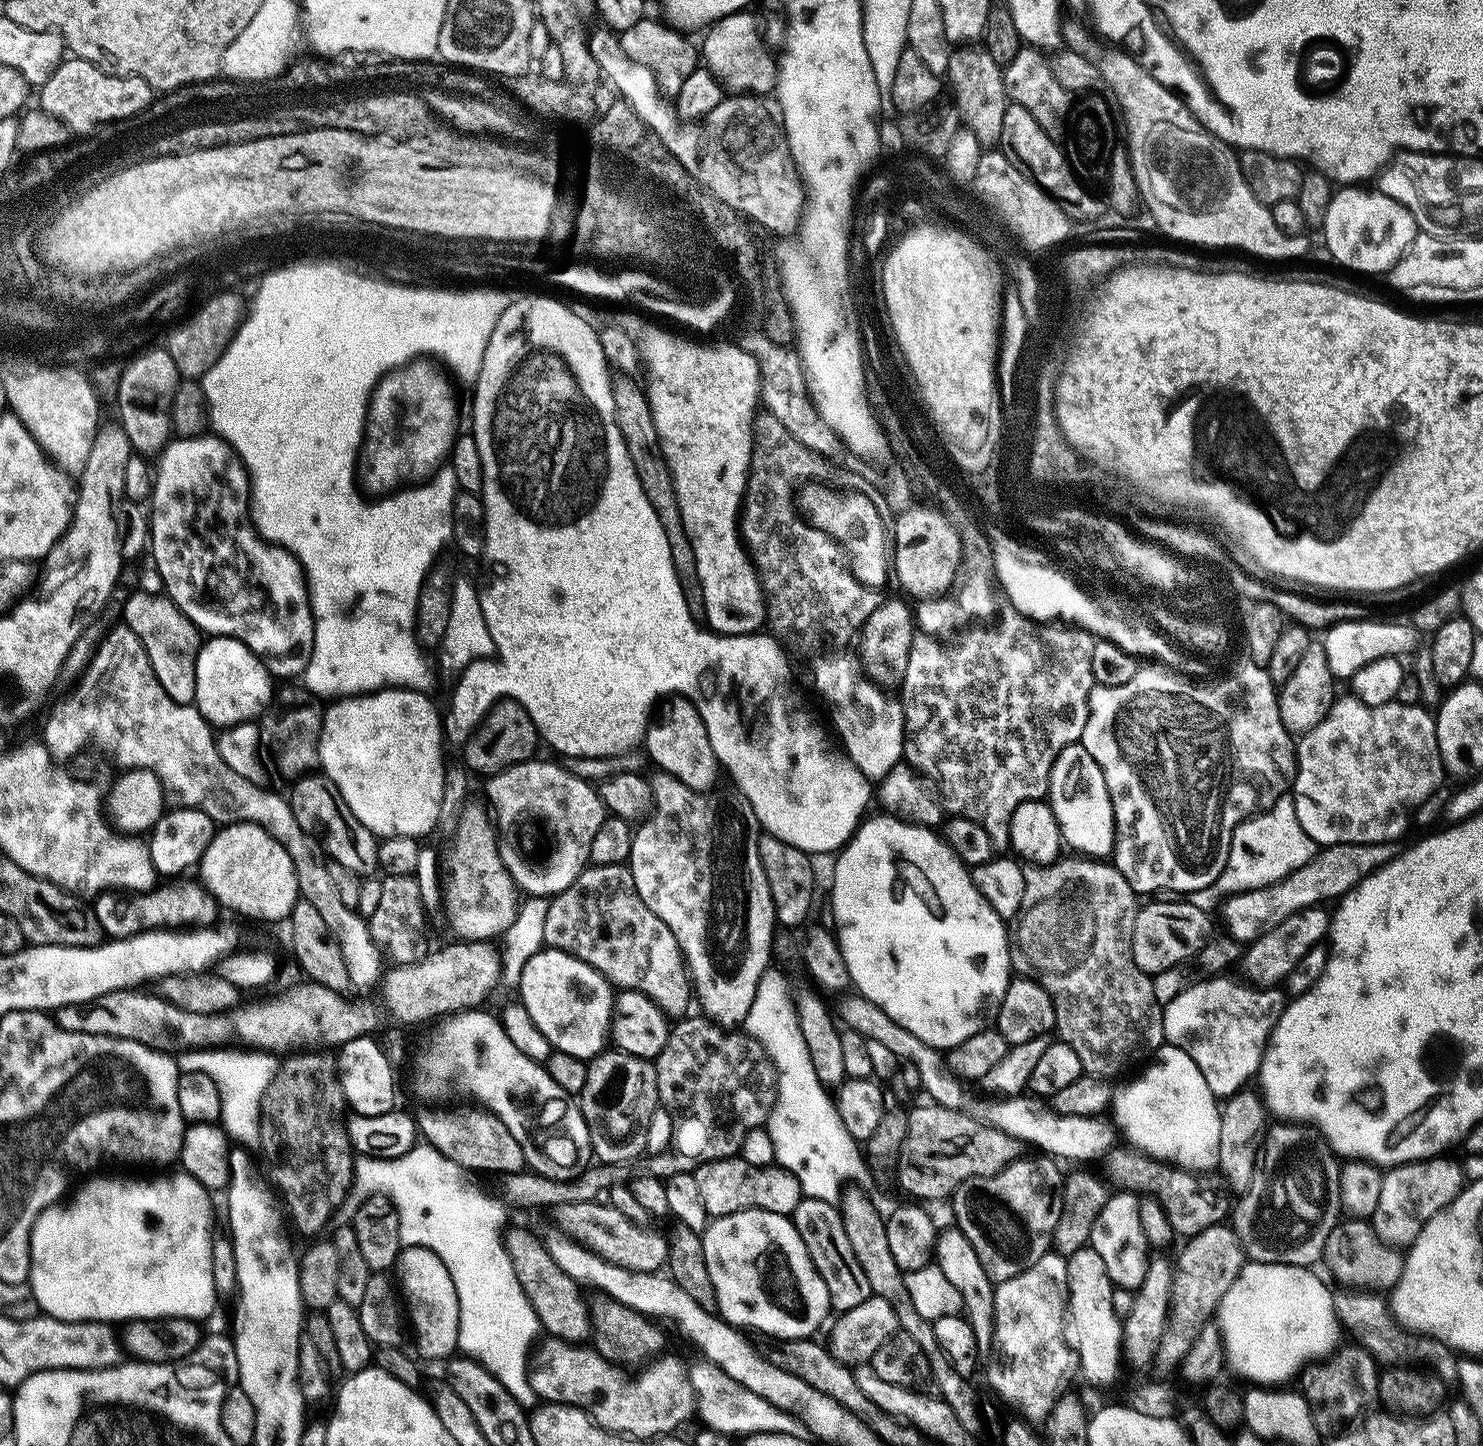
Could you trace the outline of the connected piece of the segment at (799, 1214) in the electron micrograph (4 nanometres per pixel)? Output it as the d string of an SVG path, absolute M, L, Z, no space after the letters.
M801 1198L793 1210L792 1225L798 1230L802 1242L807 1246L814 1266L828 1287L828 1303L837 1313L854 1310L854 1306L862 1306L866 1298L870 1298L872 1287L870 1278L866 1278L866 1270L862 1270L862 1262L858 1262L858 1254L854 1254L854 1246L850 1246L850 1234L846 1234L844 1220L836 1204Z

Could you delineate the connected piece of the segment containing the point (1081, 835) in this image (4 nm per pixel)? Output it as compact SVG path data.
M1083 743L1067 744L1058 754L1048 783L1047 799L1063 833L1080 844L1108 844L1114 840L1112 803L1106 790L1106 778L1084 749Z

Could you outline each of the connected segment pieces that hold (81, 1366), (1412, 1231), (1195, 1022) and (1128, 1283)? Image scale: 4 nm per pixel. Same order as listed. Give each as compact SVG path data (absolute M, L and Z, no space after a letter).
M41 1314L29 1320L9 1320L8 1327L8 1384L9 1389L19 1388L26 1377L35 1372L57 1370L99 1370L119 1365L122 1344L104 1322L77 1322L56 1320Z
M1441 1154L1431 1156L1429 1160L1412 1160L1409 1164L1398 1164L1384 1172L1382 1194L1370 1221L1381 1242L1397 1250L1407 1249L1418 1238L1426 1222L1430 1222L1434 1214L1452 1204L1454 1198L1466 1187L1461 1165L1448 1158Z
M1209 978L1190 986L1174 1002L1163 1005L1165 1041L1194 1058L1198 1070L1202 1070L1202 1078L1206 1078L1206 1086L1218 1098L1236 1095L1251 1076L1253 1079L1259 1073L1272 1025L1286 1003L1283 991L1239 988L1224 979Z
M1117 1191L1109 1195L1092 1231L1090 1247L1098 1250L1102 1263L1106 1266L1106 1274L1110 1274L1113 1285L1118 1288L1141 1288L1148 1273L1150 1249L1146 1242L1146 1234L1142 1234L1142 1221L1138 1218L1140 1201L1141 1197L1134 1192Z

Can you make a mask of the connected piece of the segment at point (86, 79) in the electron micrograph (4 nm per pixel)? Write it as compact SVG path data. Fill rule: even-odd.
M79 58L65 59L51 76L39 85L39 107L50 115L58 117L67 127L78 134L88 134L107 120L124 120L127 116L136 118L154 100L154 89L137 76L118 76L106 72L97 64Z

